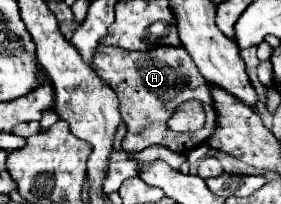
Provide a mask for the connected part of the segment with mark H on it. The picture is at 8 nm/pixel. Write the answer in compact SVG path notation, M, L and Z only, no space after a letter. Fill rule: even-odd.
M99 45L93 53L93 69L119 97L121 119L127 125L127 135L121 141L123 151L143 151L151 145L163 145L177 153L189 153L201 145L215 131L217 113L213 111L211 91L205 79L197 71L191 55L183 47L153 47L151 51L125 51L117 47ZM187 99L199 99L205 109L205 125L195 133L175 133L167 127L167 121L175 113L175 107Z

